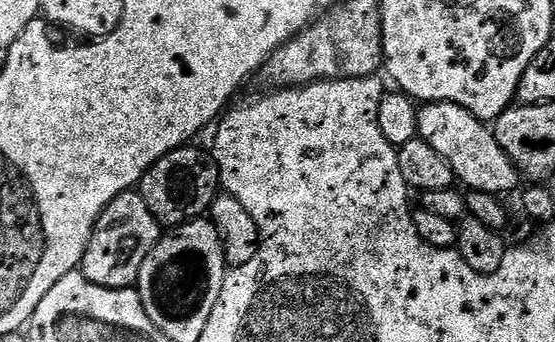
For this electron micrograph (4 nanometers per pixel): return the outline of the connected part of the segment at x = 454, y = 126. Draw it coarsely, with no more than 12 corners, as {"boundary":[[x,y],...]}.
{"boundary":[[425,103],[418,138],[464,188],[521,183],[494,130],[469,109]]}

